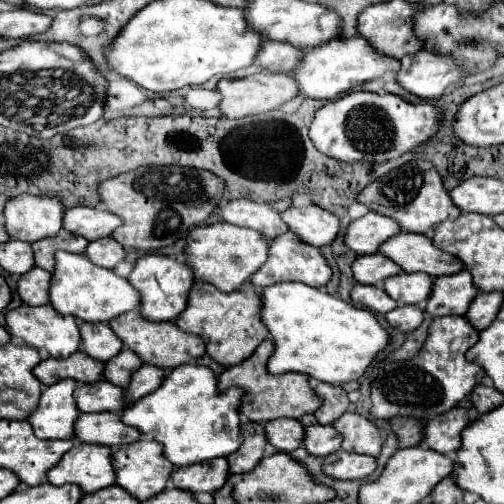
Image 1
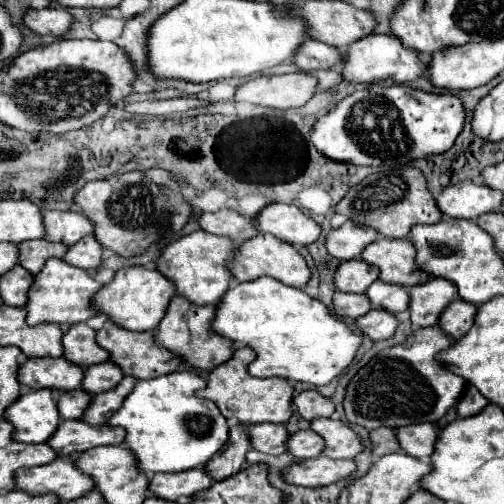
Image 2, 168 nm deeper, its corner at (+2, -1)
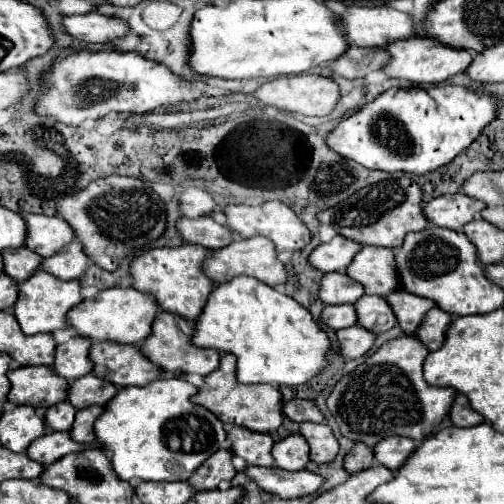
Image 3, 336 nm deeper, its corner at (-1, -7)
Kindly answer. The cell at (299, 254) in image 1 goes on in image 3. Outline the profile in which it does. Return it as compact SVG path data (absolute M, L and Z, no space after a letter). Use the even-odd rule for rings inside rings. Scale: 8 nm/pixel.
M251 237L251 239L241 239L241 241L233 241L229 243L227 247L223 249L217 249L217 251L211 251L207 255L207 259L203 261L203 273L215 283L215 285L221 285L237 275L249 275L249 277L255 277L259 279L261 283L269 285L269 287L277 287L277 285L283 285L285 279L287 279L287 269L281 261L277 261L275 257L275 247L269 239L263 239L263 237Z

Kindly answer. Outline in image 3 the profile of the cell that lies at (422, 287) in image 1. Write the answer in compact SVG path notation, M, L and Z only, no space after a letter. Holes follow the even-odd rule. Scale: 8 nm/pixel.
M363 295L355 303L355 311L357 311L357 323L367 331L373 331L375 335L385 333L395 325L395 315L391 307L387 307L387 301L383 297Z

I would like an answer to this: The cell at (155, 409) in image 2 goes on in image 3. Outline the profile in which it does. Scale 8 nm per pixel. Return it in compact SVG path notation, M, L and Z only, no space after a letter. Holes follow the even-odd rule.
M173 377L173 379L155 379L143 387L121 387L117 395L103 407L103 413L95 421L95 437L103 451L109 453L111 465L119 479L129 483L139 481L187 481L191 473L209 459L215 451L225 447L227 435L223 423L207 409L197 409L191 397L197 393L197 387L191 383Z

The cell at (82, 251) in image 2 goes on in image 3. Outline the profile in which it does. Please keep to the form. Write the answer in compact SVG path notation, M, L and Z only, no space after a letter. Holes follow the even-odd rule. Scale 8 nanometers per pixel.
M79 241L67 243L53 257L41 261L41 269L49 271L59 279L79 279L85 273L87 265L89 259L87 255L83 255L83 247L79 247Z

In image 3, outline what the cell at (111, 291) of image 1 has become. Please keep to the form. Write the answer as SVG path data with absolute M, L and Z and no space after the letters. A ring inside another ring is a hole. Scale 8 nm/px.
M37 269L27 281L19 285L19 295L13 305L13 317L17 319L21 331L25 335L37 335L37 333L53 333L57 329L65 329L65 313L81 303L83 297L79 293L79 281L61 281L53 275Z

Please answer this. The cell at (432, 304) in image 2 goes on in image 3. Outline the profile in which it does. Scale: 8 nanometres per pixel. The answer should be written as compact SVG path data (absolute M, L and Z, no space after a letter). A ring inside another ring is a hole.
M393 291L385 297L389 307L395 311L397 325L403 329L403 333L413 335L415 327L421 323L423 315L435 307L435 303L427 303L427 299L415 299L413 295L405 295L405 291Z

